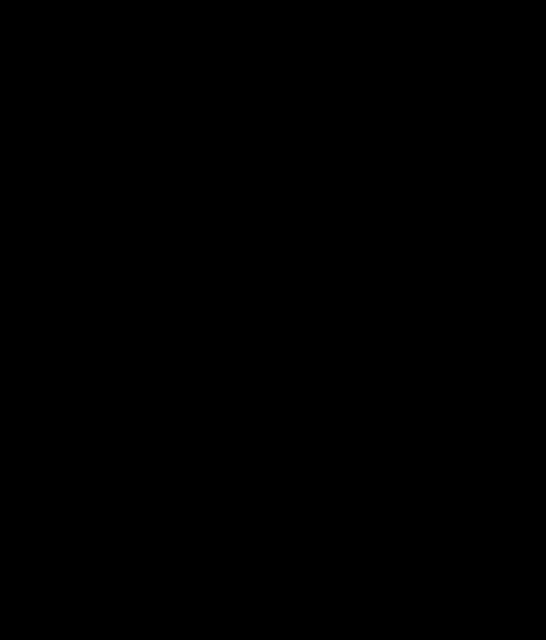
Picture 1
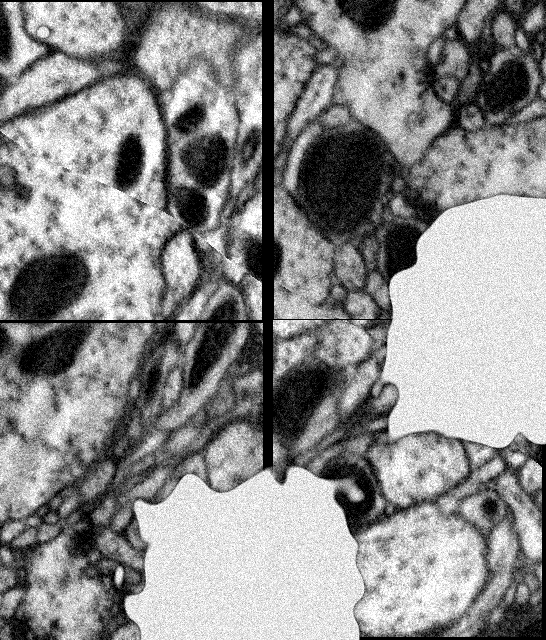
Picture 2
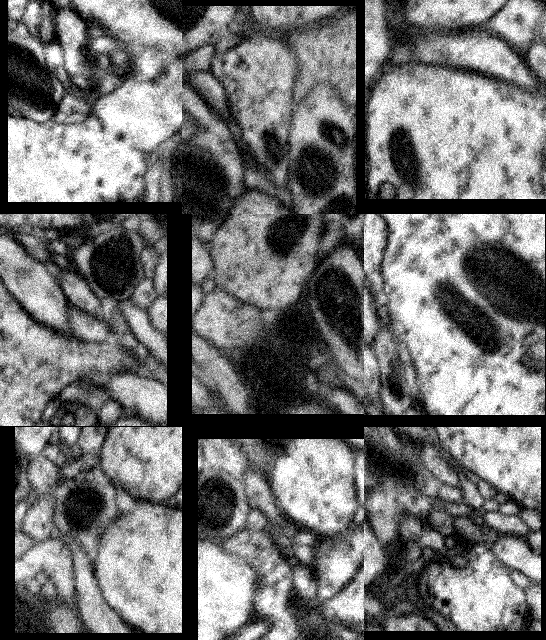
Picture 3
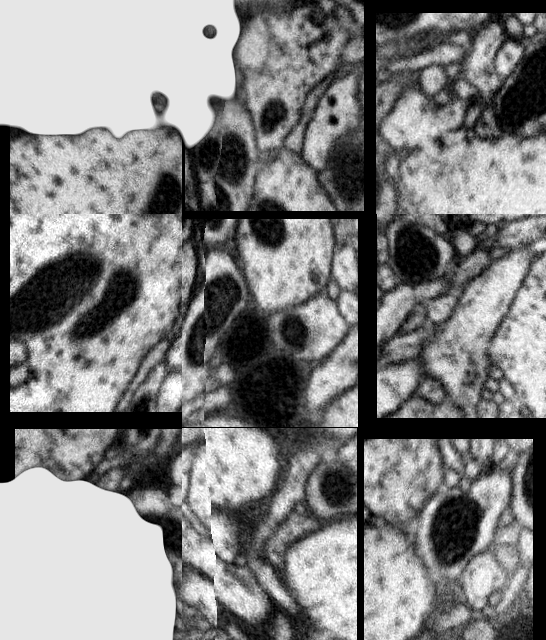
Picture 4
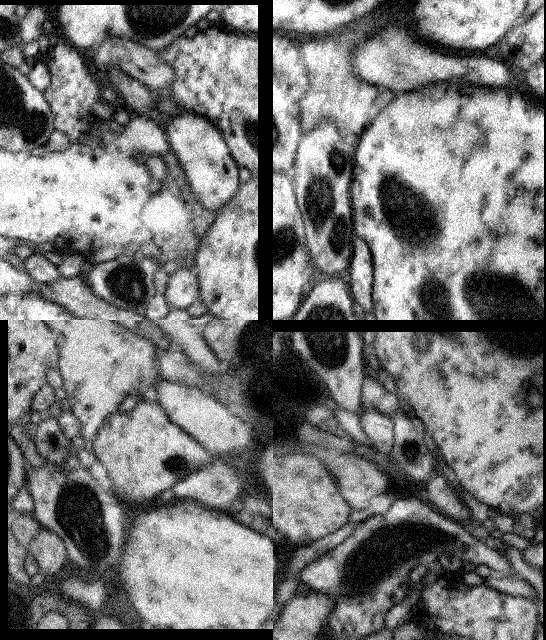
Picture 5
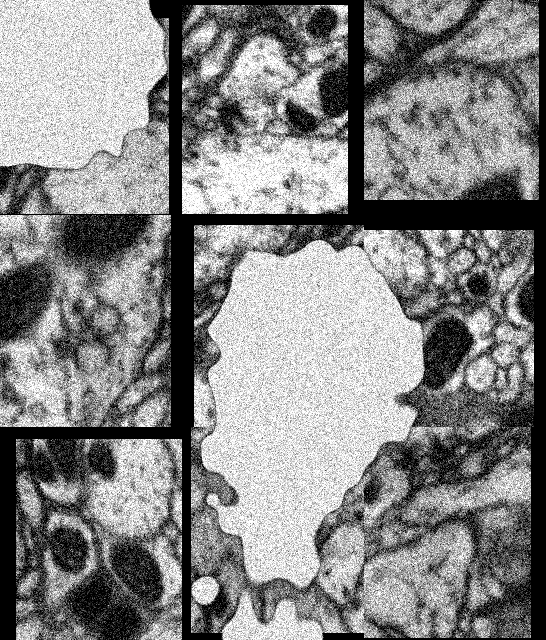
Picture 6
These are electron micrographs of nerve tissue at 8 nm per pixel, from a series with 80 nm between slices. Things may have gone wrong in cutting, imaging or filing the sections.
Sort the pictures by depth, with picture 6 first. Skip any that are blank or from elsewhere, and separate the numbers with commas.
6, 5, 4, 3, 2

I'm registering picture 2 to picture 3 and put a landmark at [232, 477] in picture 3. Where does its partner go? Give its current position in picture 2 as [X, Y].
[327, 468]

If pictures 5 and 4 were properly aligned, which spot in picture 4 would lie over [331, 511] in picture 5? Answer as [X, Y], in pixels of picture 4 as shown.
[202, 507]

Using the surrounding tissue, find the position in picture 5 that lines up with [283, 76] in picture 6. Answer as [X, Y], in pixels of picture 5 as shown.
[48, 86]

